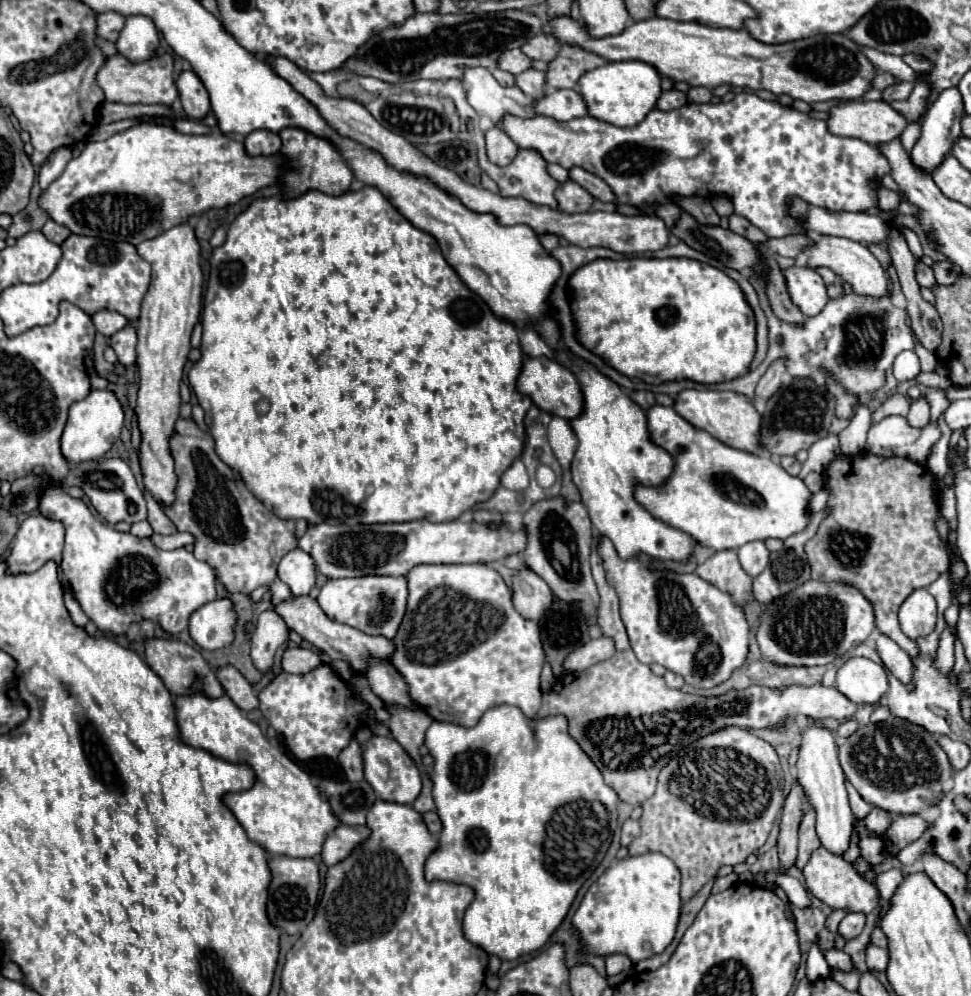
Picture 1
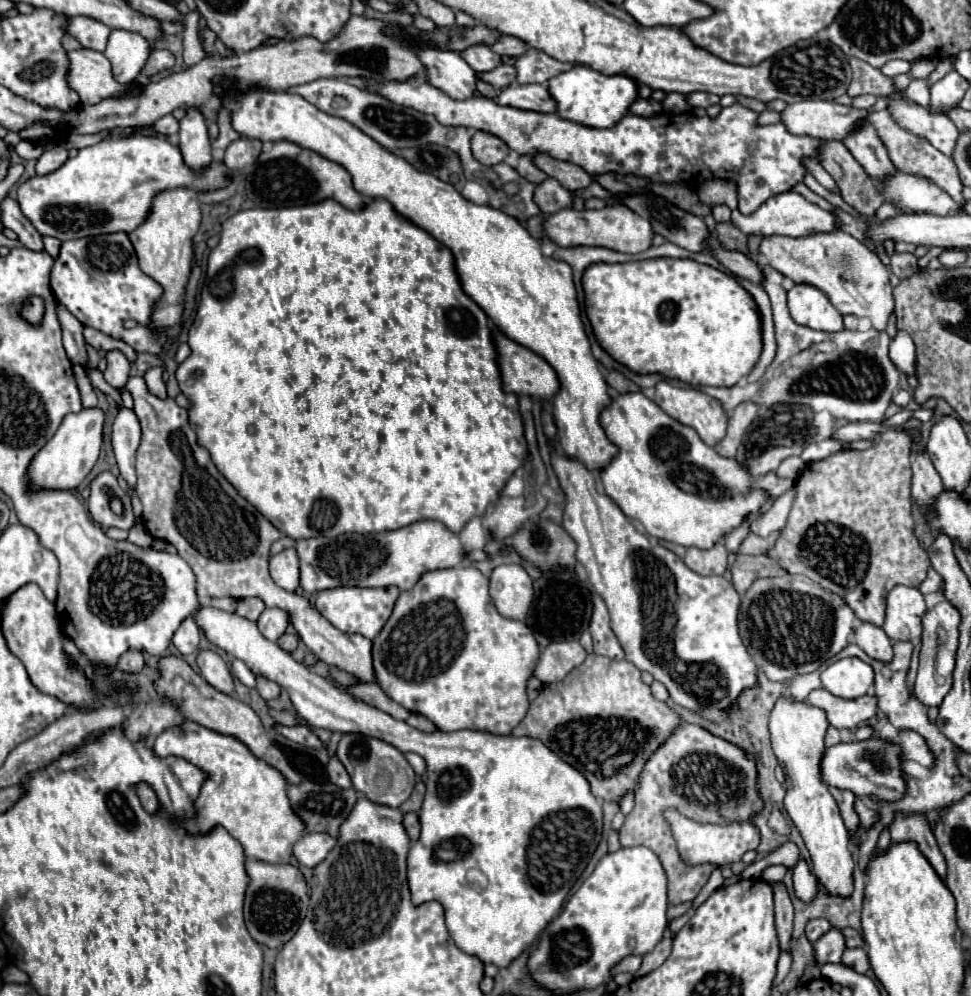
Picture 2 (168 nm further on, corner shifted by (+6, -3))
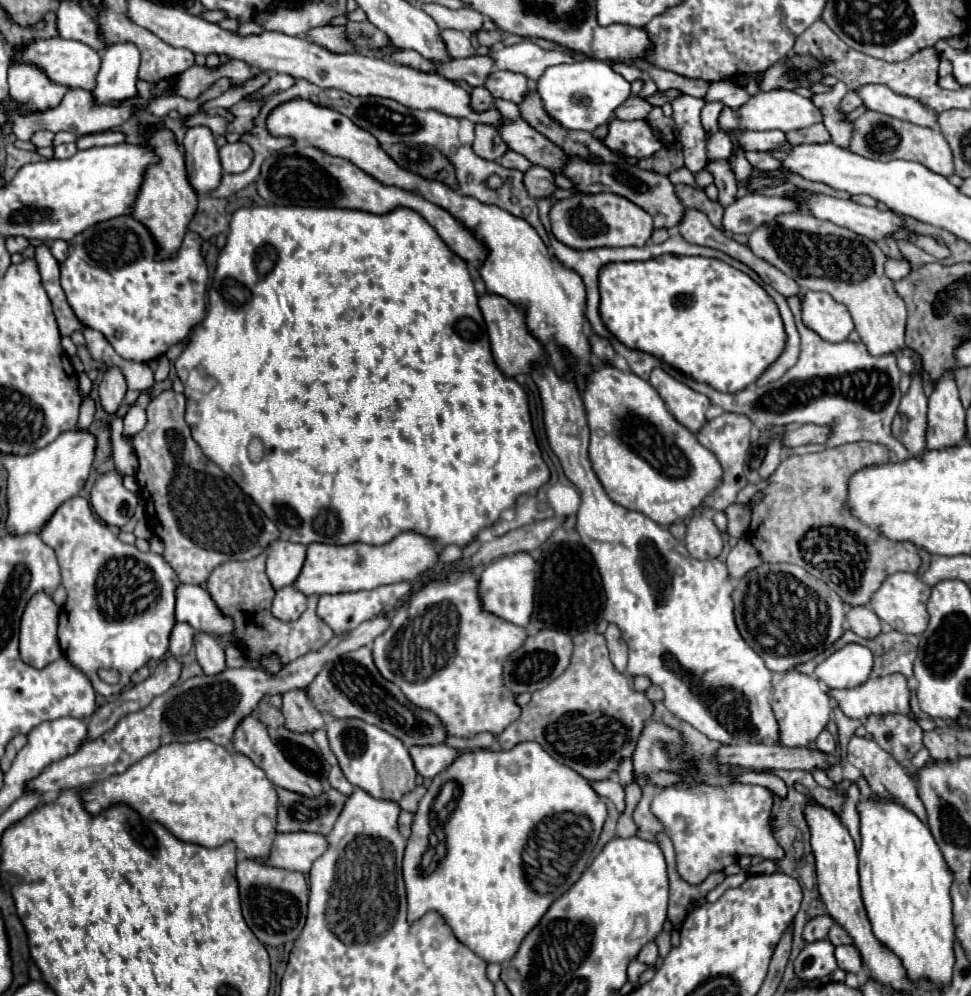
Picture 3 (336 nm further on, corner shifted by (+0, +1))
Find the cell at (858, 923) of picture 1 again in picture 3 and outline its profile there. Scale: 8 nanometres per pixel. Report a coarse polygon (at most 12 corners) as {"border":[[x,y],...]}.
{"border":[[829,939],[807,943],[795,959],[799,979],[837,969]]}

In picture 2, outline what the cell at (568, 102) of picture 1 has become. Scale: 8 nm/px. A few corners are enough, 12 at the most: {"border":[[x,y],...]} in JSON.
{"border":[[511,83],[499,105],[555,113],[545,85]]}

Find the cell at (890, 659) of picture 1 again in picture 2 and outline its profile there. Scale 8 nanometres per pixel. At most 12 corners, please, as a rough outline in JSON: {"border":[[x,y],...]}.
{"border":[[861,621],[853,639],[869,657],[891,661],[893,645],[881,627]]}

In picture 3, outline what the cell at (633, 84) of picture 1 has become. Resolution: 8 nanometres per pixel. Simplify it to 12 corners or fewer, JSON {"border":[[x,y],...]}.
{"border":[[609,63],[549,67],[537,81],[563,127],[609,123],[631,83]]}

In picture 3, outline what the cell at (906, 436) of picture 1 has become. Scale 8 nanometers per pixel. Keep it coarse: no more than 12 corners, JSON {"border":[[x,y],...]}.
{"border":[[799,425],[785,431],[785,447],[825,443],[831,425]]}

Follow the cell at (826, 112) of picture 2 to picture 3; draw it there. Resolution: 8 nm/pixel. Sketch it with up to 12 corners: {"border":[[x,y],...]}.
{"border":[[785,89],[759,91],[737,109],[725,107],[725,131],[811,127],[823,113]]}

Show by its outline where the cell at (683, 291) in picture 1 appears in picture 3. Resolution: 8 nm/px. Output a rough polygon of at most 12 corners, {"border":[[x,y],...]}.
{"border":[[719,259],[599,271],[619,343],[723,393],[785,347],[775,301]]}

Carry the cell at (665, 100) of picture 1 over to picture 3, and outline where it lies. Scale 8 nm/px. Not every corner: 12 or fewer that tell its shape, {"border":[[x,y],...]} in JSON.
{"border":[[631,95],[615,117],[633,121],[647,119],[653,105]]}

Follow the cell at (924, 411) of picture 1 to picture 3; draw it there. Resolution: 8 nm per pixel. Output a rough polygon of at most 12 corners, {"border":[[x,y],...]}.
{"border":[[857,441],[787,457],[747,535],[869,607],[917,545],[847,505],[851,475],[891,463]]}

